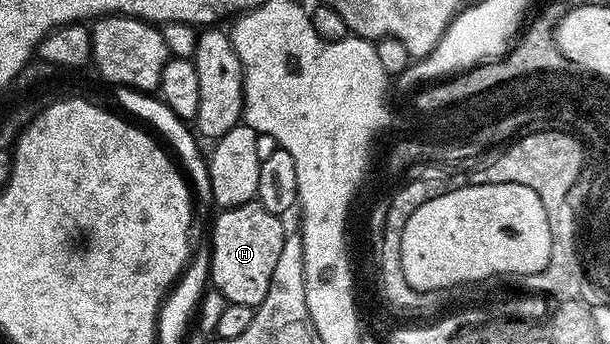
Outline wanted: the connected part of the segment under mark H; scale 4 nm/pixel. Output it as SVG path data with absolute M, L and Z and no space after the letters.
M257 200L234 206L228 210L220 209L218 213L219 215L215 218L215 231L212 232L211 240L209 240L210 285L221 291L228 302L259 306L261 300L265 300L265 292L269 292L269 280L273 280L273 268L277 268L277 259L281 256L281 244L288 236L288 231L283 230L284 219L266 210Z

